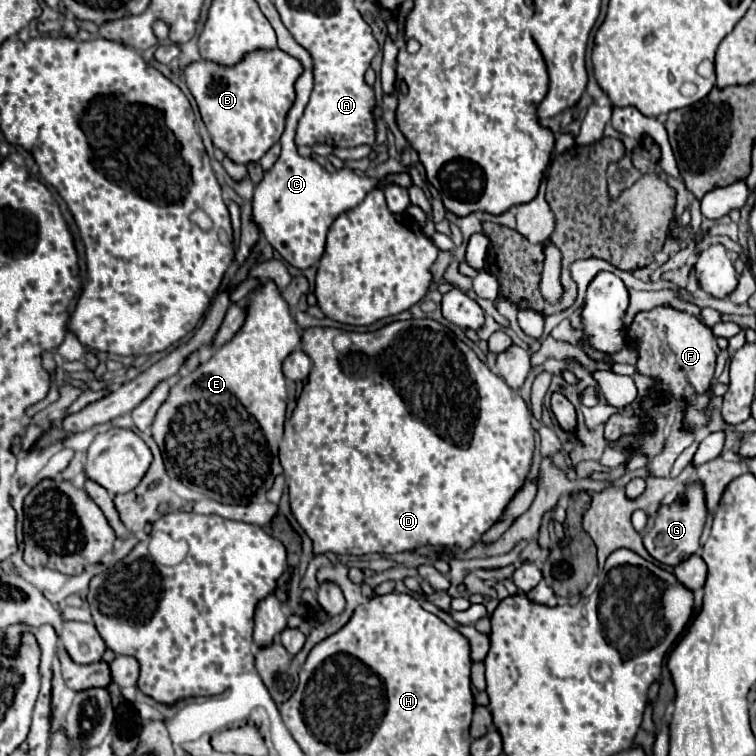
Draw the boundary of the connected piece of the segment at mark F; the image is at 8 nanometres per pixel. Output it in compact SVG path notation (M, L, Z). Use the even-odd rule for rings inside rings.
M654 307L650 311L636 313L632 325L626 329L628 343L638 349L638 361L636 371L640 375L648 375L654 379L654 387L648 391L646 397L640 401L642 415L622 415L614 413L606 421L604 437L606 441L618 441L622 435L638 435L642 431L654 431L656 423L650 415L650 411L662 403L666 397L674 397L674 401L686 401L684 409L684 429L698 431L708 425L708 403L712 397L710 383L714 377L716 367L716 353L714 353L714 335L712 329L708 329L698 317L678 311L674 307ZM660 343L670 345L670 355L660 353Z

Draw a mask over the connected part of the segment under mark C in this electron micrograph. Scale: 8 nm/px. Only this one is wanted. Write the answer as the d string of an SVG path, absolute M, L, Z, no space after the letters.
M306 67L302 71L302 75L294 83L294 91L296 99L286 115L286 129L280 137L280 157L272 165L272 169L264 171L264 179L254 187L252 219L266 241L282 255L282 259L286 259L292 267L308 269L320 261L324 253L326 233L332 221L340 213L356 207L366 197L366 193L378 185L378 179L362 177L348 167L328 173L326 169L320 169L318 161L314 161L312 157L302 157L296 151L294 133L312 91L312 67Z

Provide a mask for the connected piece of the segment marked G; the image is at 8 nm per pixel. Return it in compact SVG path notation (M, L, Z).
M700 479L694 483L688 483L682 493L674 497L670 505L660 505L652 529L644 535L644 547L646 551L660 563L664 565L678 565L684 559L688 559L692 553L698 551L700 547L700 537L706 525L706 497L704 497L704 485Z

